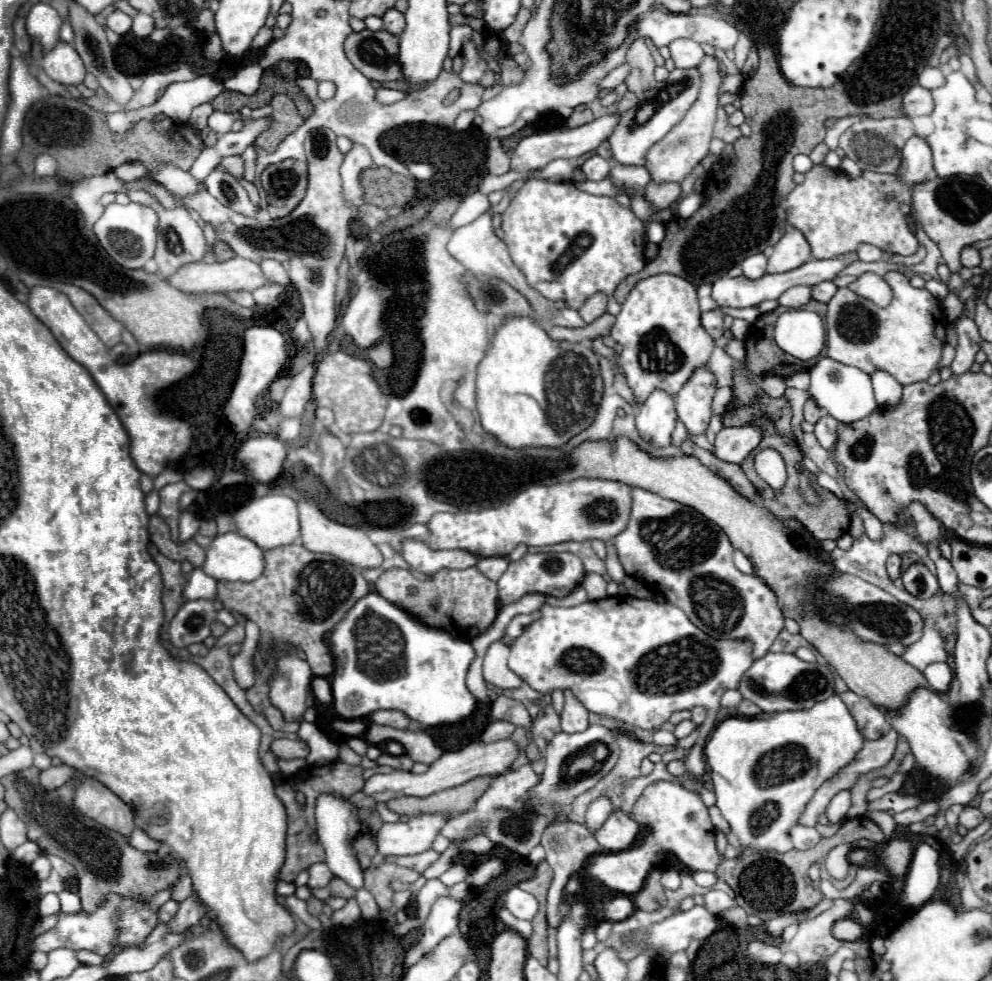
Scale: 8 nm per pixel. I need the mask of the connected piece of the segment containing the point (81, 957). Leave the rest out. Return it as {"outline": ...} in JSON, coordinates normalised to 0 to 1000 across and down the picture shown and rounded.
{"outline":[[[82,968],[77,970],[78,978],[81,982],[86,982],[86,984],[102,984],[106,978],[94,969]]]}

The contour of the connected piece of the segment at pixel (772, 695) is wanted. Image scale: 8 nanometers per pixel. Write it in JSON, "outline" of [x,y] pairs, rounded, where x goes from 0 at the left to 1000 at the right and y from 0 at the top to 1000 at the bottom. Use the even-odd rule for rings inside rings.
{"outline":[[[773,666],[751,684],[745,704],[753,715],[767,721],[767,725],[781,727],[795,723],[818,723],[822,717],[842,706],[842,694],[838,682],[832,678],[811,676],[799,666]]]}

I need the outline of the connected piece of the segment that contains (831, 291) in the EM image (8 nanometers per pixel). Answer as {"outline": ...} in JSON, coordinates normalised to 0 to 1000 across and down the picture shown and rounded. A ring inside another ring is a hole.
{"outline":[[[830,286],[830,288],[824,288],[824,291],[818,295],[818,303],[820,303],[822,307],[836,309],[843,297],[844,293],[840,286]]]}

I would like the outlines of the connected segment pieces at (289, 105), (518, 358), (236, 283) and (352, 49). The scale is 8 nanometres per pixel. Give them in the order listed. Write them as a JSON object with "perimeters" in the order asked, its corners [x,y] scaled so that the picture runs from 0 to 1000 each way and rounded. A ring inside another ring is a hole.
{"perimeters":[[[[277,97],[273,101],[273,109],[275,125],[267,136],[259,140],[259,150],[265,150],[267,154],[277,154],[279,148],[305,125],[305,119],[299,115],[299,109],[293,99]]],[[[513,323],[501,335],[495,356],[481,374],[481,419],[485,433],[503,454],[513,458],[555,456],[564,458],[580,443],[590,439],[604,417],[608,403],[608,386],[602,362],[592,350],[555,348],[547,333],[533,323]]],[[[235,262],[231,266],[225,268],[191,268],[186,272],[182,272],[172,284],[170,288],[186,299],[231,299],[231,297],[241,297],[241,295],[249,295],[249,297],[257,297],[261,293],[271,291],[271,286],[265,280],[265,274],[261,268],[247,264],[247,262]]],[[[366,30],[348,40],[348,56],[374,83],[400,83],[404,81],[400,42],[402,40],[390,32]]]]}

